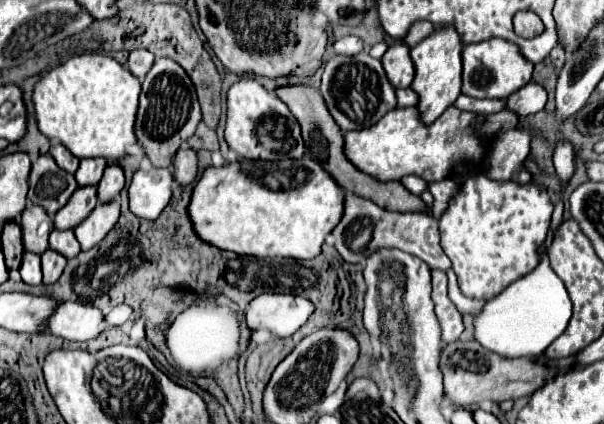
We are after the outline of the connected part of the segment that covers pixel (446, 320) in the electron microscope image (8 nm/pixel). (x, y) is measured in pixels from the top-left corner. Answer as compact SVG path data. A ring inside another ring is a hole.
M431 270L431 276L433 276L435 314L441 324L441 340L443 344L457 342L463 332L463 314L447 296L447 274L439 270Z

